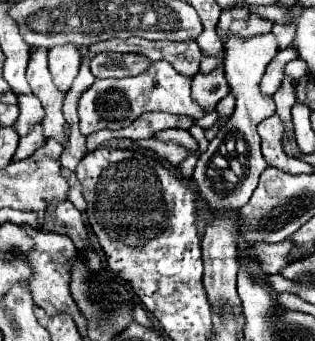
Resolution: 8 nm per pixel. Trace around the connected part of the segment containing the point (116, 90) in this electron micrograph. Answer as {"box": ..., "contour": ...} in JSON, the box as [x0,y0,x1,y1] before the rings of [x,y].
{"box":[79,63,205,135],"contour":[[[153,63],[145,73],[125,79],[97,79],[79,97],[79,125],[83,135],[99,129],[123,129],[145,111],[165,111],[199,119],[205,111],[191,99],[191,79],[177,73],[169,63]]]}

